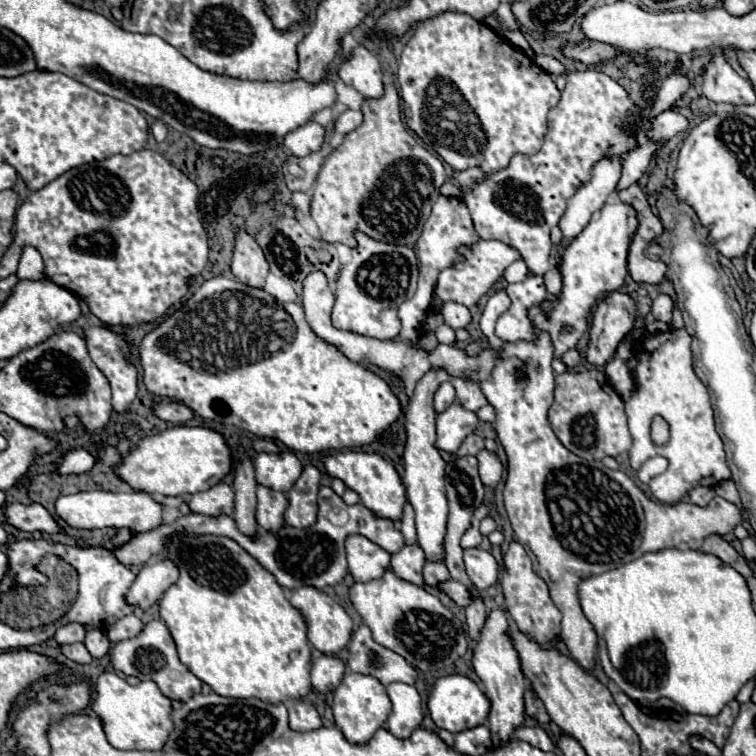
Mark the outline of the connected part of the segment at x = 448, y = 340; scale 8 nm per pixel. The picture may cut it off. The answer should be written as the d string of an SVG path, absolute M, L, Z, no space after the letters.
M443 325L439 327L439 331L435 331L439 343L445 343L445 345L453 345L457 339L455 339L455 329L451 325Z

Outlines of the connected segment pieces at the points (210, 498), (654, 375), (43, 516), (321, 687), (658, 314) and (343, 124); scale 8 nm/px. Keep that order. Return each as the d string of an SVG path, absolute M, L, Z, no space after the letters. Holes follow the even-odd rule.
M217 483L215 487L195 493L189 497L189 509L201 515L233 515L233 489L225 483Z
M669 329L665 333L657 333L643 339L637 351L637 393L633 393L629 401L625 401L629 433L633 437L633 445L629 449L631 467L639 469L649 457L655 455L661 455L669 461L669 469L663 475L651 479L649 483L653 497L661 503L677 503L685 499L687 493L697 485L713 487L725 479L731 479L723 441L715 429L709 391L693 371L693 355L689 343L691 335L685 329ZM655 415L663 415L671 427L671 439L665 447L653 445L649 437L649 425Z
M9 503L5 505L5 517L9 525L21 531L45 531L45 533L57 533L59 525L53 521L53 517L47 513L45 507L31 503Z
M323 655L311 663L311 685L317 693L331 693L341 683L345 665L339 657Z
M659 295L651 305L651 315L663 323L671 321L671 311L673 311L673 301L667 295Z
M345 111L345 113L341 113L339 117L337 117L337 121L335 121L335 131L337 133L349 133L349 131L353 131L353 129L357 129L359 125L361 125L361 121L363 121L363 115L361 115L361 111Z

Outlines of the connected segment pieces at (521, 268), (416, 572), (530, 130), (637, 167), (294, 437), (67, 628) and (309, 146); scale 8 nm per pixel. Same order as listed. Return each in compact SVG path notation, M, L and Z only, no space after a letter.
M517 259L514 263L511 263L509 267L504 271L503 277L509 283L516 283L523 281L527 277L527 265L523 263L522 259Z
M417 543L405 545L401 551L391 555L391 569L395 571L395 575L415 585L423 585L423 577L421 577L423 563L425 563L425 553Z
M441 13L421 21L399 59L399 87L407 125L455 171L481 167L485 173L507 167L513 153L535 153L547 131L547 111L561 99L553 79L505 37L463 13Z
M645 131L639 133L639 147L625 155L623 169L621 169L621 179L619 179L617 187L615 187L615 191L621 191L621 189L631 187L633 183L637 183L643 177L643 173L647 171L649 161L651 161L651 155L653 155L655 149L659 149L659 143L649 141L645 137Z
M213 277L213 279L205 281L173 315L169 315L157 329L153 329L143 339L139 353L141 353L141 365L143 365L143 381L153 395L181 401L189 409L193 409L197 415L201 415L203 419L213 419L217 423L231 423L231 425L241 427L241 429L245 429L257 437L263 437L263 439L279 439L281 443L285 443L293 451L323 453L323 451L333 451L333 449L363 447L363 445L373 443L401 415L399 399L393 395L387 381L383 377L375 375L363 363L355 363L355 361L347 359L335 345L319 339L311 331L309 323L305 321L301 303L279 303L263 289L247 287L245 283L229 279L229 277Z
M67 623L63 627L57 629L55 639L59 645L67 645L67 643L77 643L85 639L85 627L81 623Z
M313 121L305 123L303 127L297 127L295 131L291 131L291 135L287 135L287 139L283 139L283 145L295 157L305 157L313 151L319 151L321 143L323 143L323 127Z

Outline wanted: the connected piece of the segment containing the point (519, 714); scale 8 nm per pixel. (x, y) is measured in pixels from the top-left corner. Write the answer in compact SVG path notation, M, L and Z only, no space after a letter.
M489 609L483 631L477 639L477 647L473 649L473 669L477 677L485 685L485 695L491 701L491 711L489 711L489 727L493 733L495 745L505 745L513 729L523 723L525 715L525 705L523 705L523 693L525 693L525 675L521 671L519 663L519 653L515 651L515 645L511 643L511 635L507 631L511 629L511 619L507 609Z

